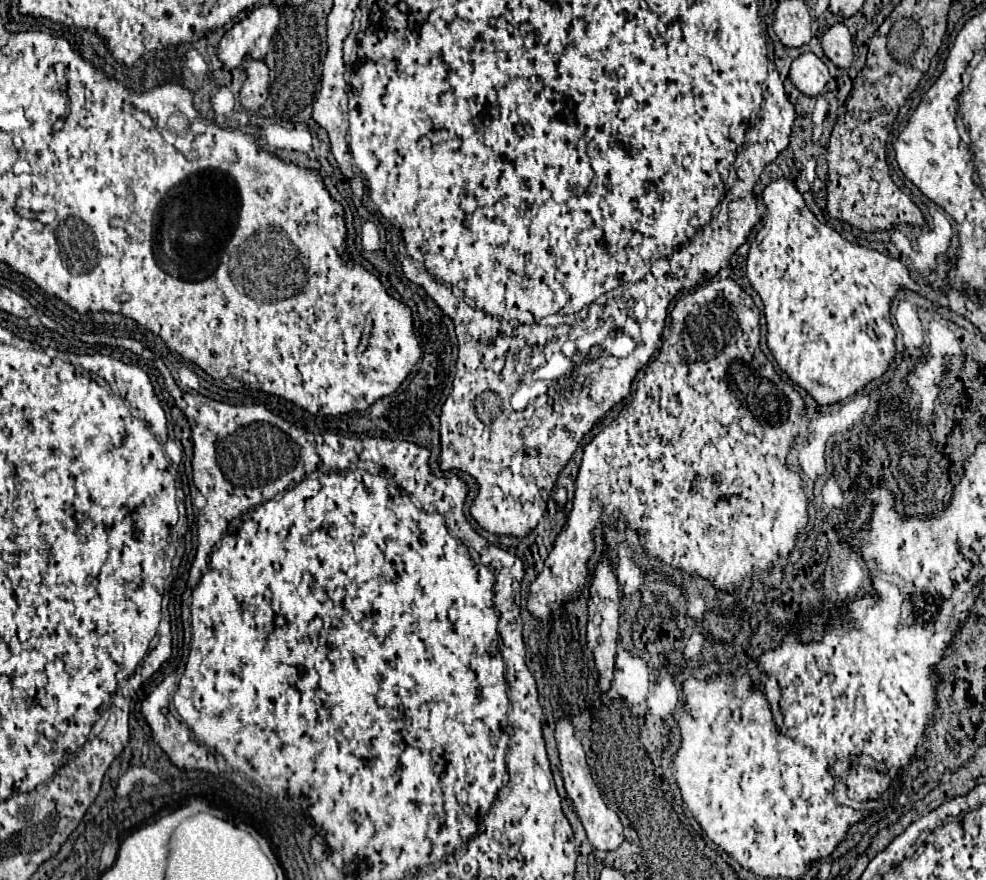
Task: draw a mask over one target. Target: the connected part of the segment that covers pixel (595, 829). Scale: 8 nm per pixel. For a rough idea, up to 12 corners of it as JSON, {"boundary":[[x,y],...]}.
{"boundary":[[567,720],[555,726],[565,790],[589,842],[603,852],[623,842]]}

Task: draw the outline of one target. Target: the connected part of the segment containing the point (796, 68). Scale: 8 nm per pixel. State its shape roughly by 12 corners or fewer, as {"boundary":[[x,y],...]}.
{"boundary":[[813,52],[791,62],[789,80],[805,96],[825,90],[829,70]]}

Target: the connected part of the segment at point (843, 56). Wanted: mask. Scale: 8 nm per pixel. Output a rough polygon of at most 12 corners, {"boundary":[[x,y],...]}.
{"boundary":[[843,22],[823,34],[823,52],[839,68],[853,64],[853,38]]}

